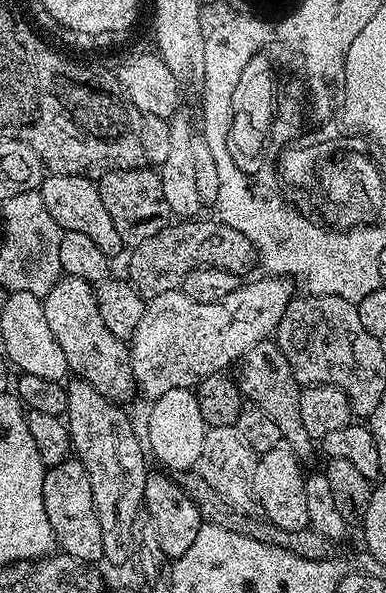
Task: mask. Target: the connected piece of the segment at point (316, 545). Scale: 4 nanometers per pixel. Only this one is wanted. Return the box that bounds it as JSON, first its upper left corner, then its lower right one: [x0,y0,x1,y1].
[173,470,332,559]

